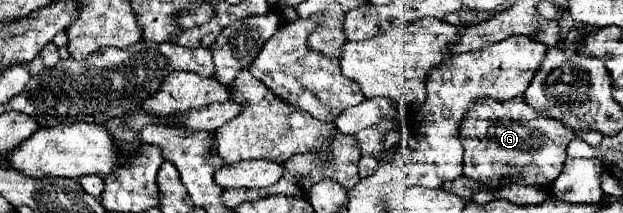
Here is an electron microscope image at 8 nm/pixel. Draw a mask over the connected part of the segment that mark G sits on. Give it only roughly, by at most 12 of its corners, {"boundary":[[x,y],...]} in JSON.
{"boundary":[[478,100],[460,126],[463,175],[548,188],[570,132],[522,104]]}

